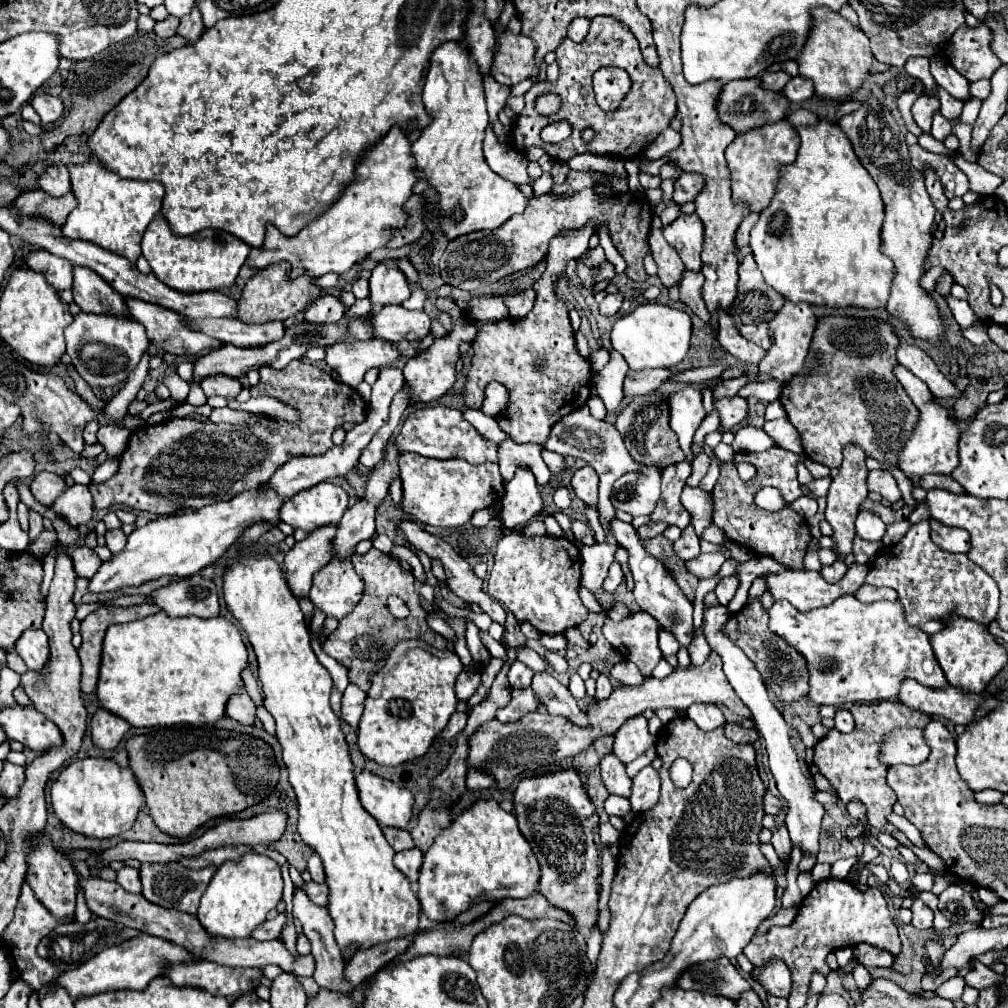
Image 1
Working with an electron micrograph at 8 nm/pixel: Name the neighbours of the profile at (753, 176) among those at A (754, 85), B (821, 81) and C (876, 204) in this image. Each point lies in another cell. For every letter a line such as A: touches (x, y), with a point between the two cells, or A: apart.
A: touches (761, 125)
B: apart
C: touches (783, 168)

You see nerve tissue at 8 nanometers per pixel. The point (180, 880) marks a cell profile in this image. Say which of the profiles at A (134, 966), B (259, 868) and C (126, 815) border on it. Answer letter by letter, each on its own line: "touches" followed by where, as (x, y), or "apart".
A: apart
B: touches (205, 890)
C: apart

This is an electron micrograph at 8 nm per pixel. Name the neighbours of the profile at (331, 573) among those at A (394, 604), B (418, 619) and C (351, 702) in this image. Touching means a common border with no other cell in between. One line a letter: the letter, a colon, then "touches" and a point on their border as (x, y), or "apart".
A: apart
B: touches (363, 588)
C: apart

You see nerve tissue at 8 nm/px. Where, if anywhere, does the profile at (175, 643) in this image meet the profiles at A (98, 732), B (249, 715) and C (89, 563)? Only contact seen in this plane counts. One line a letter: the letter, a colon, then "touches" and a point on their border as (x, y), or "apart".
A: touches (116, 714)
B: touches (230, 699)
C: apart

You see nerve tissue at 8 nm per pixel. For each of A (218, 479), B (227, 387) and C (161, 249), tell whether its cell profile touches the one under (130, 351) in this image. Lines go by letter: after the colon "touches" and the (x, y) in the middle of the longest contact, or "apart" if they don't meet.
A: apart
B: apart
C: apart

